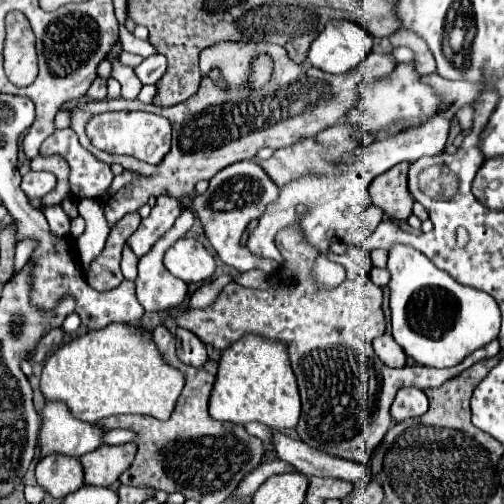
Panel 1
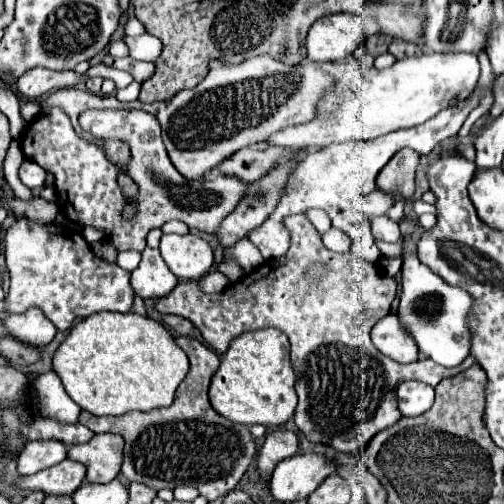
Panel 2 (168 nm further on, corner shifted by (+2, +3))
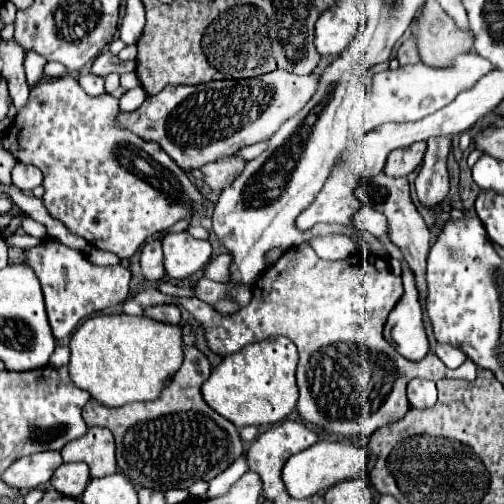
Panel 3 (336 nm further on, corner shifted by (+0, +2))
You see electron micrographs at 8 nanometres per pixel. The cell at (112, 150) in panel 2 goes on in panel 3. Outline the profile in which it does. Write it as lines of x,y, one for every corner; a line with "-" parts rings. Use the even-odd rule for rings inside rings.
272,71
256,79
240,79
240,81
210,81
202,85
170,85
164,87
158,95
148,97
142,107
134,113
120,113
118,125
138,133
142,139
156,141
184,171
200,169
202,165
234,155
238,149
270,139
278,127
294,117
316,93
320,77
318,75
296,75
290,71

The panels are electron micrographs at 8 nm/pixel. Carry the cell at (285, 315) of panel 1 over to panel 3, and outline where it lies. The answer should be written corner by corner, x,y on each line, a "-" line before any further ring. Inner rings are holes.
310,245
306,249
288,249
272,267
266,269
266,275
262,275
254,285
252,285
252,301
248,307
242,307
234,315
220,315
216,313
208,303
196,299
196,297
170,297
160,293
154,287
148,287
140,291
134,297
128,297
122,303
122,313
126,315
140,315
144,313
146,307
152,305
164,305
164,303
182,303
196,321
200,321
206,327
206,339
208,345
214,353
218,355
232,355
240,351
242,347
284,335
294,341
300,353
300,363
296,371
296,381
298,381
298,413
304,421
326,429
336,435
352,437
352,435
364,435
370,437
378,427
388,425
392,421
398,421
404,417
408,411
408,399
406,399
406,385
414,377
438,381
438,379
466,379
472,381
476,379
476,365
466,359
462,367
458,369
448,369
442,365
442,361
436,355
426,355
422,361
408,361
396,353
396,349
384,339
384,325
388,319
388,313
396,307
396,303
402,297
402,279
392,275
386,259
382,257
370,257
368,261
362,259
354,261
356,254
348,257
346,261
324,261
320,259

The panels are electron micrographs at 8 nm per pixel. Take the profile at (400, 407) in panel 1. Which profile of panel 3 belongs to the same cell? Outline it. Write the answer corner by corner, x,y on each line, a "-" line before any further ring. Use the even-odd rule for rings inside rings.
412,379
408,383
408,401
416,409
430,409
436,403
436,385
428,379

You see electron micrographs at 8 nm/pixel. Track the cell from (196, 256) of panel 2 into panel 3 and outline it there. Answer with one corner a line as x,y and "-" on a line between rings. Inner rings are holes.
188,231
168,233
162,239
162,247
166,275
176,281
184,281
196,271
204,269
204,265
210,261
212,255
210,243
194,239

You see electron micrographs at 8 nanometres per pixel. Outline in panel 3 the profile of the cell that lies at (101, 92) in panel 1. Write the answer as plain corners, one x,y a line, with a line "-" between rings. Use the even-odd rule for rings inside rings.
86,73
86,75
80,75
80,87
92,95
92,97
98,97
98,95
104,95
104,77
98,77
94,73

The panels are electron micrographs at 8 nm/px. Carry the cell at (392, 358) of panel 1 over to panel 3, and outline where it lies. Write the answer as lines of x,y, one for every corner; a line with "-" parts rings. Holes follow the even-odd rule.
408,267
402,269
402,281
404,281
404,297
390,313
388,323
384,327
384,335
402,357
410,361
420,361
430,351
430,343
422,321
424,313
418,303
414,275

